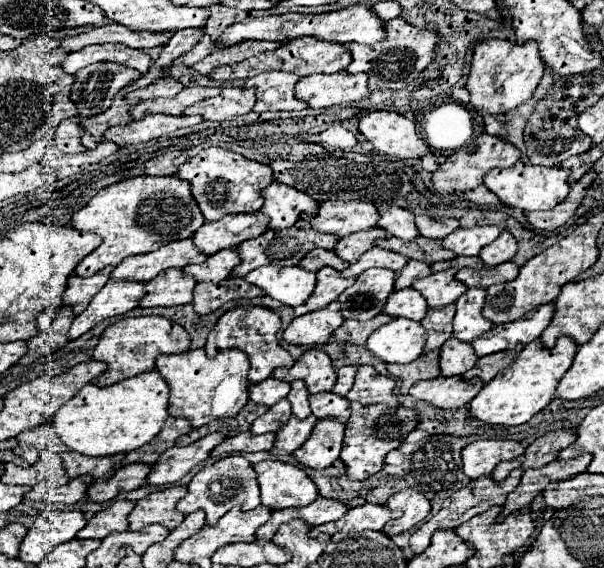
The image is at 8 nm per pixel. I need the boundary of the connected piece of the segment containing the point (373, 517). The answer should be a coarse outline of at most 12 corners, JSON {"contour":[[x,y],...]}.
{"contour":[[363,504],[329,524],[315,526],[321,532],[383,530],[401,512],[379,504]]}

